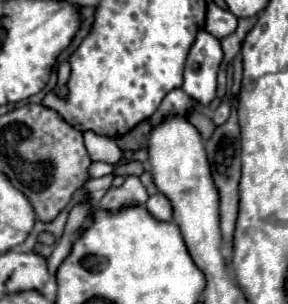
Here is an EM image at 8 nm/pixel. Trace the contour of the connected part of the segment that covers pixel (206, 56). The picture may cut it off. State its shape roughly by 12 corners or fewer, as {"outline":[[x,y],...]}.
{"outline":[[202,29],[182,85],[208,107],[216,97],[220,41]]}

